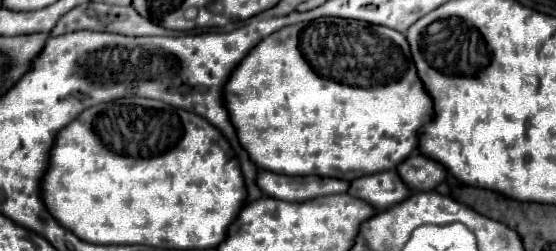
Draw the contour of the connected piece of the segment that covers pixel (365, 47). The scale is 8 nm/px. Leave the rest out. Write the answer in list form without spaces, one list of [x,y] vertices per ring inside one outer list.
[[[322,17],[314,19],[310,23],[296,23],[288,25],[286,29],[280,29],[268,37],[264,37],[260,43],[256,43],[256,49],[248,51],[248,55],[234,67],[230,73],[226,85],[224,85],[224,107],[228,109],[228,117],[232,125],[236,125],[236,135],[240,145],[246,149],[248,157],[252,157],[252,163],[258,169],[268,169],[274,173],[284,175],[318,175],[318,177],[336,177],[344,181],[352,181],[356,177],[396,169],[398,163],[402,163],[418,145],[418,129],[432,119],[432,99],[426,93],[420,77],[416,75],[414,61],[410,57],[408,41],[402,33],[372,25],[366,21],[354,21],[354,19],[340,19],[340,17]]]

